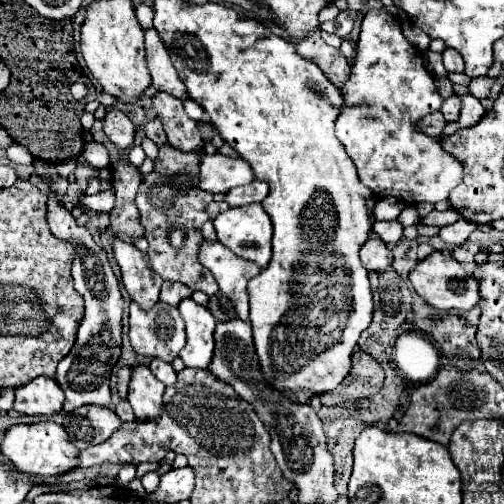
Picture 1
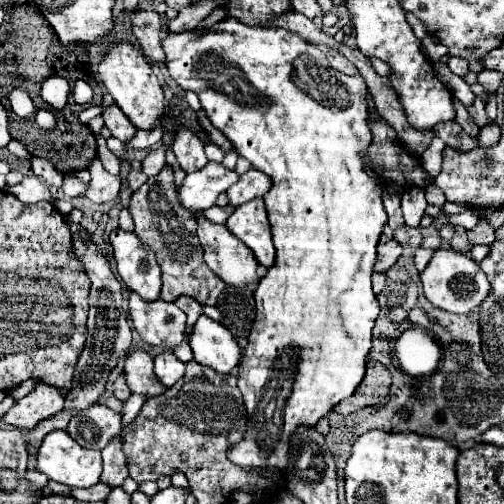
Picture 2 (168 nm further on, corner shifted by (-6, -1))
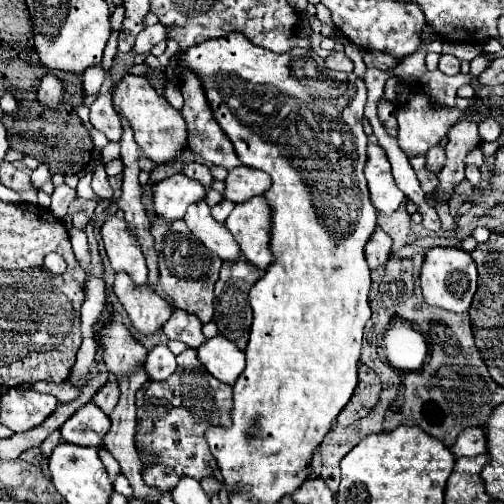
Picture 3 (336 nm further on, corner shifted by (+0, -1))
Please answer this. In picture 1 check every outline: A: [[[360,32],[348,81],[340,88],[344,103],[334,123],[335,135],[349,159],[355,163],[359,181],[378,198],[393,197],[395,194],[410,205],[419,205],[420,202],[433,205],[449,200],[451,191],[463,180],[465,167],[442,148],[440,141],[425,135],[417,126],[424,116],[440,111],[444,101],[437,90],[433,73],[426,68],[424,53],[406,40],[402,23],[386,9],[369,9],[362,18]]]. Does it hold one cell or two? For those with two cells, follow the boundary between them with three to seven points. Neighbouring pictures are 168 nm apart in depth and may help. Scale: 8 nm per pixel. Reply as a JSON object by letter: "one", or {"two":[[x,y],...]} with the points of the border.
{"A":"one"}

